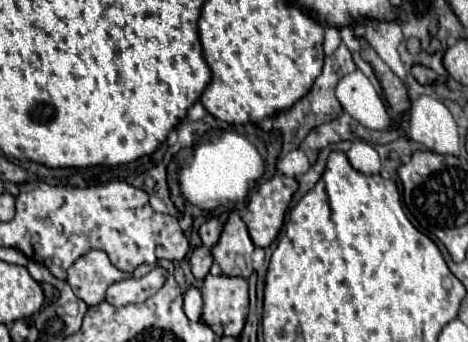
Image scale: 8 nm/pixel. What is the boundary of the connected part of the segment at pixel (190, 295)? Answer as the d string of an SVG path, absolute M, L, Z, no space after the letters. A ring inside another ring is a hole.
M193 285L187 287L183 291L183 311L191 321L203 321L201 319L201 305L203 305L203 301L201 301L199 289Z

